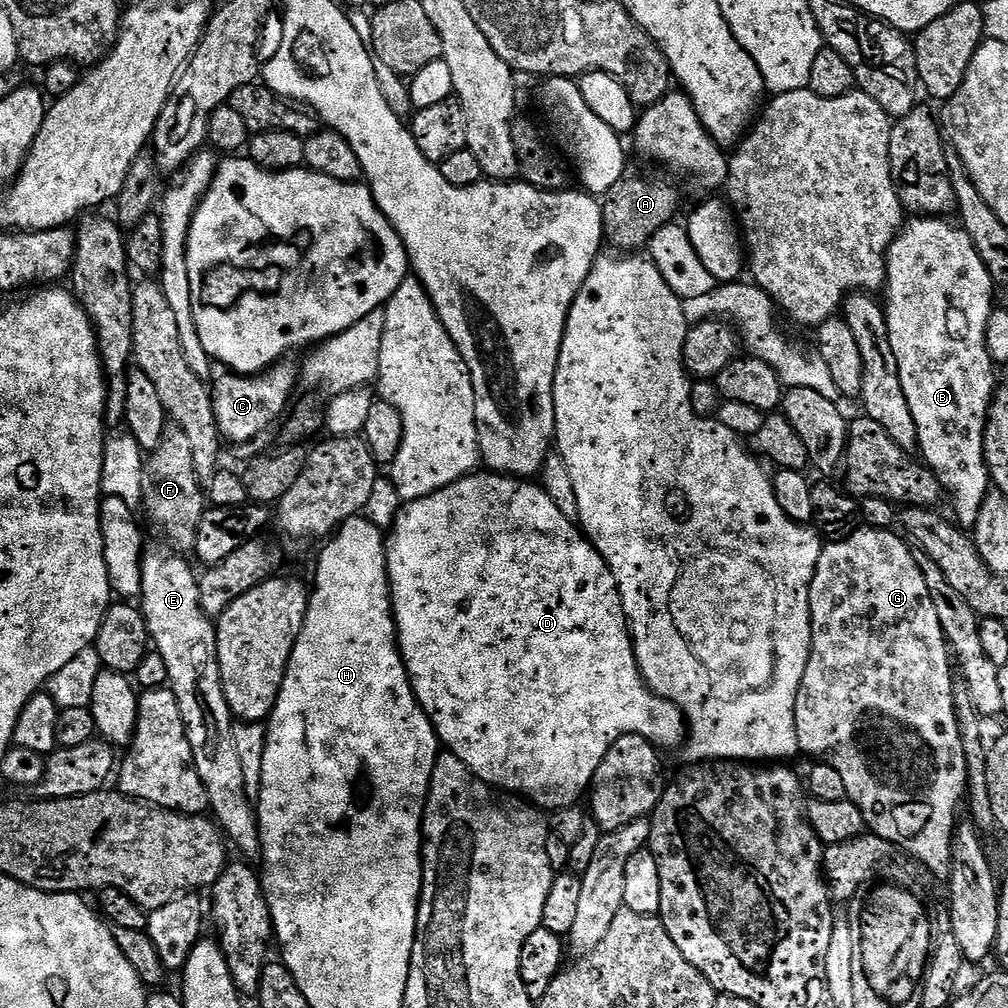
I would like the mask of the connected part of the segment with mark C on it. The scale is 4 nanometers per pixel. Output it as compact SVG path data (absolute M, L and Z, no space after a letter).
M285 358L254 376L224 374L228 376L215 377L210 388L214 418L225 441L233 440L232 444L236 446L255 441L276 419L279 421L285 415L289 407L288 399L291 398L292 391L298 388L298 368L290 361L291 359Z

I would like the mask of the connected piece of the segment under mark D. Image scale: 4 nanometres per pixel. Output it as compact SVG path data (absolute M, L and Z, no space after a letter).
M473 474L471 476L464 476L458 482L446 486L434 494L426 494L417 500L409 500L403 505L404 509L396 516L396 525L392 528L392 536L390 532L390 535L387 537L386 547L388 549L388 584L392 588L392 614L396 617L396 639L400 645L400 657L404 660L404 665L408 671L408 677L412 683L414 694L418 698L422 710L430 718L430 722L436 731L436 737L439 738L441 745L443 745L447 751L453 752L458 758L462 758L462 762L466 762L466 766L476 777L482 782L491 784L492 787L497 790L515 794L535 804L536 807L541 810L571 808L579 805L581 803L580 795L582 795L583 792L585 795L585 793L591 789L592 779L598 770L598 766L602 762L602 758L606 758L610 746L614 746L614 742L620 736L638 735L642 738L646 738L661 749L679 749L686 739L684 711L674 702L663 700L661 696L655 696L655 694L648 689L648 684L642 678L640 667L636 661L634 646L632 645L632 633L628 631L628 619L624 613L622 598L620 597L620 591L616 585L614 574L610 570L610 566L604 561L604 556L598 554L596 547L590 543L588 537L584 535L583 531L577 527L574 521L570 518L566 518L566 514L556 505L552 495L539 483L533 482L528 478L517 478L514 476L505 476L503 474L484 474L488 476L480 475L481 474Z

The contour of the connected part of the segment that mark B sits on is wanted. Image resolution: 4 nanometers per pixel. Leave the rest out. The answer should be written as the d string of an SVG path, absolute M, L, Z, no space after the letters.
M918 216L909 219L901 228L894 242L888 247L888 278L886 281L886 311L888 314L888 329L890 330L890 347L894 350L894 358L898 358L898 378L902 378L902 391L906 393L906 403L910 405L910 414L914 414L914 426L918 426L918 452L923 463L931 468L938 478L941 489L952 495L952 508L956 511L954 520L959 527L971 530L976 526L978 510L982 510L982 502L990 490L988 463L984 453L984 431L988 421L988 408L992 405L992 397L998 387L997 369L990 358L990 350L986 346L986 326L990 322L990 314L994 307L992 291L994 285L986 266L982 266L982 258L978 258L978 250L974 250L974 242L970 242L970 234L960 227L959 223L939 216Z

